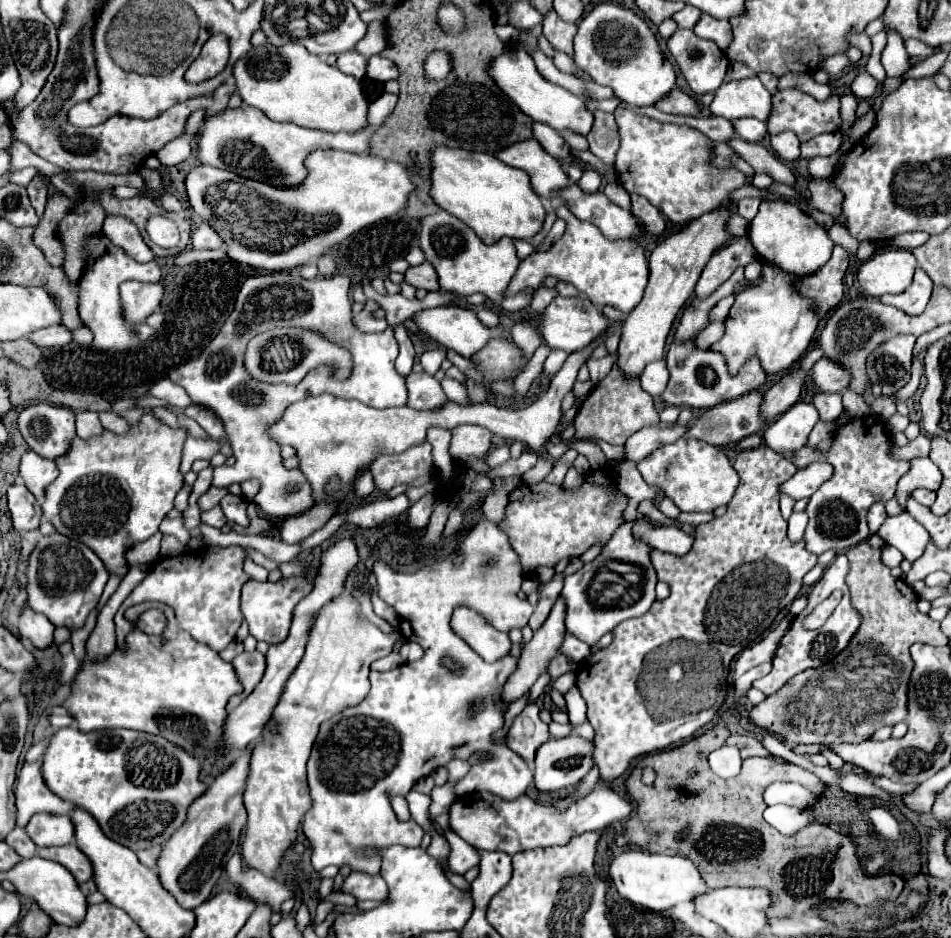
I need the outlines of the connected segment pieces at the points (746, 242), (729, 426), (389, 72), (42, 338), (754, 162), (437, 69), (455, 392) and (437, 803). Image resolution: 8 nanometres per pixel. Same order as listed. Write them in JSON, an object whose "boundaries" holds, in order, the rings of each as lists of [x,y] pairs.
{"boundaries":[[[[742,236],[732,240],[726,248],[718,250],[702,270],[700,280],[696,282],[696,288],[692,292],[692,302],[710,296],[738,266],[746,266],[752,260],[756,260],[756,254],[750,244],[750,238]]],[[[748,392],[748,394],[744,394],[736,400],[730,400],[730,402],[718,404],[714,408],[708,408],[706,412],[702,412],[692,422],[692,426],[686,430],[684,438],[690,436],[694,440],[702,440],[702,442],[708,442],[708,444],[714,444],[714,446],[726,446],[726,444],[732,444],[732,442],[740,442],[742,438],[746,438],[750,434],[762,432],[766,428],[766,422],[760,416],[760,402],[762,402],[760,392]]],[[[372,56],[368,62],[368,76],[378,82],[388,82],[388,80],[398,80],[400,72],[392,60],[382,56]]],[[[58,324],[58,326],[48,326],[42,330],[36,330],[28,338],[38,346],[56,348],[56,346],[66,346],[68,342],[72,342],[72,332],[68,328],[64,328],[62,324]]],[[[732,138],[728,142],[728,146],[738,154],[742,156],[756,172],[764,172],[768,176],[772,176],[776,182],[780,184],[788,184],[788,186],[794,186],[796,182],[796,176],[794,172],[782,164],[782,160],[778,160],[774,156],[774,152],[766,150],[762,144],[750,144],[750,142],[744,142],[740,138]]],[[[434,52],[426,60],[426,76],[430,80],[444,80],[450,72],[450,56],[446,52]]],[[[444,378],[442,382],[442,388],[444,388],[444,392],[446,392],[446,396],[452,400],[452,402],[456,402],[456,404],[468,404],[468,396],[466,396],[466,388],[458,382],[458,380],[454,380],[454,378]]],[[[458,782],[448,783],[442,787],[435,786],[431,792],[432,803],[430,811],[433,813],[432,817],[436,817],[444,812],[448,812],[450,806],[455,800],[453,790]]]]}

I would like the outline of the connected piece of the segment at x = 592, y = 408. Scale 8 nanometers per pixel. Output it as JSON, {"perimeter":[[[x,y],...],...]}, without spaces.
{"perimeter":[[[614,364],[610,374],[600,384],[596,384],[596,388],[580,404],[574,418],[574,440],[604,440],[618,446],[618,442],[626,442],[630,432],[638,432],[643,427],[659,423],[659,414],[652,404],[652,396],[640,388],[638,380],[624,380],[624,374]]]}

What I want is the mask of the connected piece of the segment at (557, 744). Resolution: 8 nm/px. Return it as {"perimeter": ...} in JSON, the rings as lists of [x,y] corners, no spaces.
{"perimeter":[[[570,734],[560,740],[548,740],[536,752],[536,770],[534,770],[536,788],[542,792],[552,792],[552,790],[562,790],[562,788],[578,784],[594,766],[592,752],[594,752],[594,742],[580,736]]]}

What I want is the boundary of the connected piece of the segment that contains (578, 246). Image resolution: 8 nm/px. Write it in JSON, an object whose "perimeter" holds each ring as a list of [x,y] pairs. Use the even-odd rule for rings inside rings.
{"perimeter":[[[568,208],[556,210],[558,218],[566,222],[564,236],[548,250],[538,252],[520,262],[508,296],[514,296],[522,288],[538,288],[546,276],[554,276],[562,282],[574,284],[596,306],[614,306],[628,314],[640,300],[648,282],[648,260],[644,250],[634,240],[608,240],[590,222],[578,220]]]}

